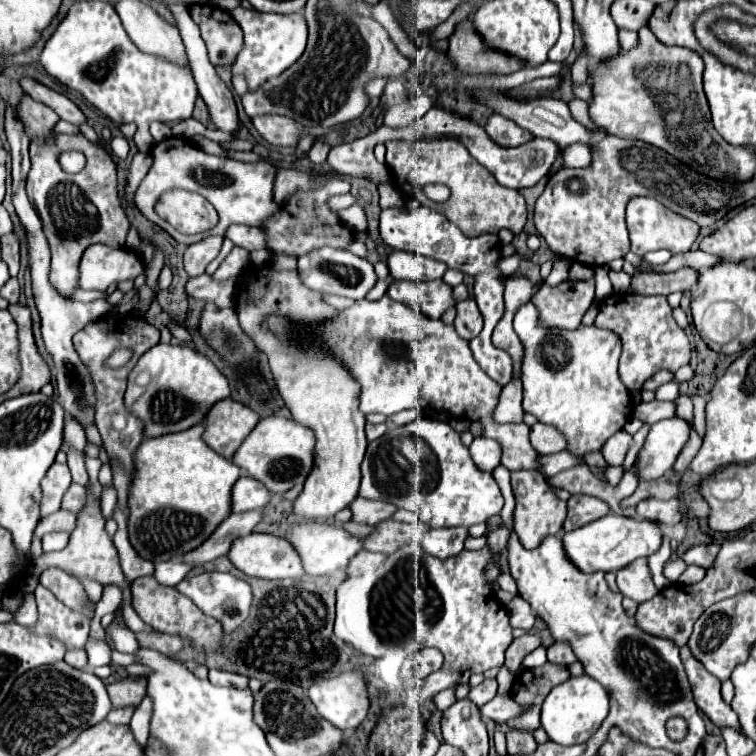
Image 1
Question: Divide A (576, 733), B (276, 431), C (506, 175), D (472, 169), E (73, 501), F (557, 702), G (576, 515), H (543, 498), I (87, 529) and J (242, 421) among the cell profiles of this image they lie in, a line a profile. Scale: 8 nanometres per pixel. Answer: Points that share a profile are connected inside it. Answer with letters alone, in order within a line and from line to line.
A F
B
C
D
E
G
H
I
J

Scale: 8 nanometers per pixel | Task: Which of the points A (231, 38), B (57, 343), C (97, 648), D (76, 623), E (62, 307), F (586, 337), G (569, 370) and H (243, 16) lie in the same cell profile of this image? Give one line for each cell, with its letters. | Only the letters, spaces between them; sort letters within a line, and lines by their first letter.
A
B E
C
D
F G
H

